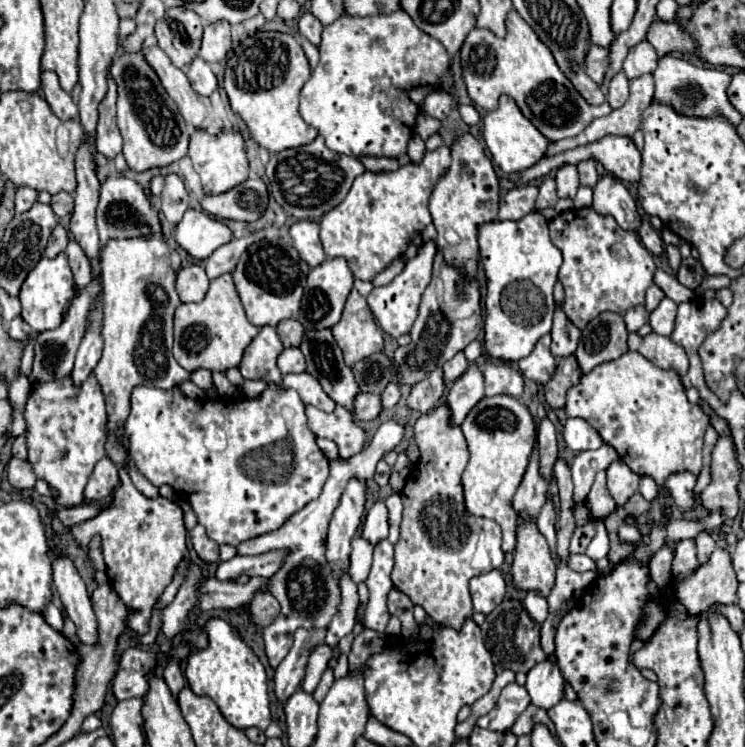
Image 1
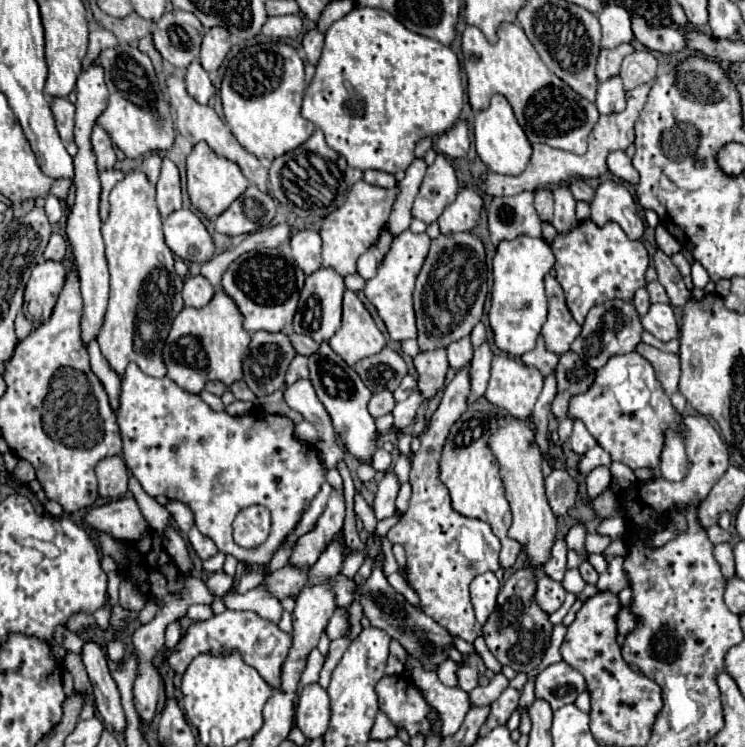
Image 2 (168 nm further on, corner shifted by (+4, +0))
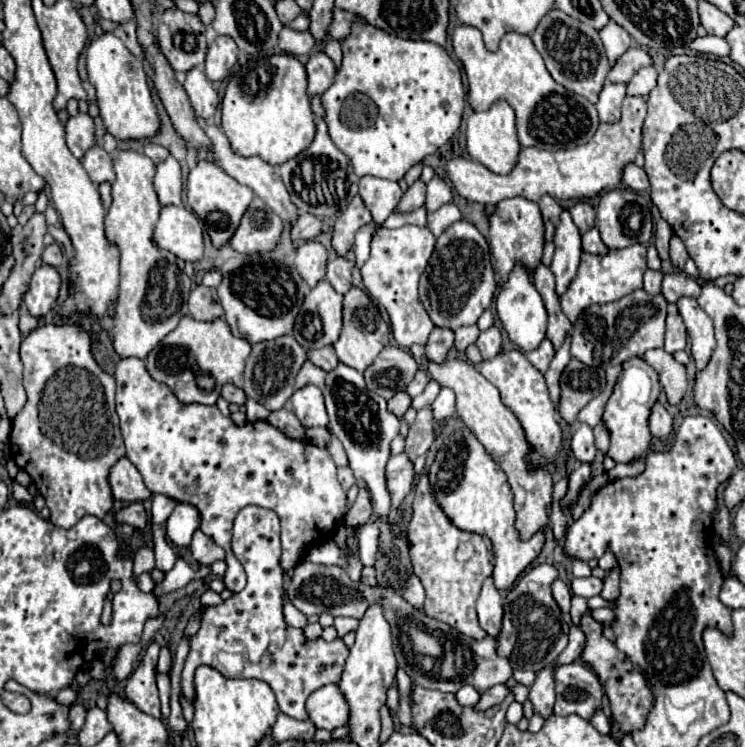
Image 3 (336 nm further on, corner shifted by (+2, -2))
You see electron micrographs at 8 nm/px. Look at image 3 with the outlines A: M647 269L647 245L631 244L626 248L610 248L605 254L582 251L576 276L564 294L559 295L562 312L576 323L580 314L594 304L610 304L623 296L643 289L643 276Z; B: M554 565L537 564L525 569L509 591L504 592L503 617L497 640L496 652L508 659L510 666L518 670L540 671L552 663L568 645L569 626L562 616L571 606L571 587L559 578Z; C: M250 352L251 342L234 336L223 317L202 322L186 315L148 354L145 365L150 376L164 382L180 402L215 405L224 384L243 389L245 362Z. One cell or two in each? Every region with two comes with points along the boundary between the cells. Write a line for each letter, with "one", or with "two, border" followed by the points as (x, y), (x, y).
A: one
B: two, border (557, 579), (550, 585), (550, 591), (562, 615)
C: one

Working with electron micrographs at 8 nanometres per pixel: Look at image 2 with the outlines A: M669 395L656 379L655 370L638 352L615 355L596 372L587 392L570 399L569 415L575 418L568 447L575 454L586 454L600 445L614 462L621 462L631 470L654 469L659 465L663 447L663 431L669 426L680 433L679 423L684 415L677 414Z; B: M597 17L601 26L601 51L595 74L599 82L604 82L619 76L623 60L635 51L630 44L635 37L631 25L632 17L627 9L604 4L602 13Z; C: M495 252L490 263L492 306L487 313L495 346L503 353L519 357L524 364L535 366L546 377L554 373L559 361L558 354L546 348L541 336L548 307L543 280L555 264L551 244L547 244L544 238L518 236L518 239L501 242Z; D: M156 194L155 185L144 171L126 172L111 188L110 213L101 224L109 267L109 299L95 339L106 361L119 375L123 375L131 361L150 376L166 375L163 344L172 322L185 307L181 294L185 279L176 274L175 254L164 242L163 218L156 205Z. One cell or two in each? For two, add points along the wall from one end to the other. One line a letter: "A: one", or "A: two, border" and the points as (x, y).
A: two, border (575, 420), (579, 419), (582, 422), (597, 444)
B: two, border (629, 43), (624, 42), (609, 49), (601, 49)
C: two, border (540, 335), (536, 339), (533, 348), (519, 357)
D: one

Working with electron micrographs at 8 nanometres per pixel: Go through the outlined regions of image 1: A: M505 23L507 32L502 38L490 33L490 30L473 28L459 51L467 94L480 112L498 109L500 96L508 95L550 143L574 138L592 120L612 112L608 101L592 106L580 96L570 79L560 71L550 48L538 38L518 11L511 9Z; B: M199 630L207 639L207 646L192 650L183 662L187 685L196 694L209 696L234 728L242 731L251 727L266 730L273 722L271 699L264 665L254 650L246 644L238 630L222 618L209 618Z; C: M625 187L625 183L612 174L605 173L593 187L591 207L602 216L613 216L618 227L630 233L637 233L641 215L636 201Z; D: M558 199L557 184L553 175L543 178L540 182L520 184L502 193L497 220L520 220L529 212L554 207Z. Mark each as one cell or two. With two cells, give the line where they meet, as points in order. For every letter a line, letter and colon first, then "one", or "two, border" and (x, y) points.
A: one
B: one
C: one
D: two, border (538, 182), (538, 192), (534, 200), (537, 210)

